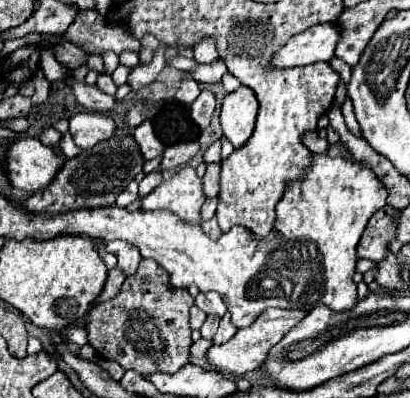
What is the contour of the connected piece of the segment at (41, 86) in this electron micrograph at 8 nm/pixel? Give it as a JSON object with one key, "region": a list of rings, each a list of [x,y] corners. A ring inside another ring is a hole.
{"region":[[[41,68],[32,77],[32,80],[36,88],[31,99],[32,99],[33,105],[38,105],[48,98],[50,83],[46,80],[44,72]]]}

